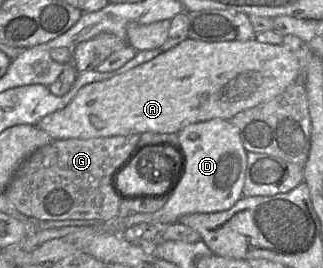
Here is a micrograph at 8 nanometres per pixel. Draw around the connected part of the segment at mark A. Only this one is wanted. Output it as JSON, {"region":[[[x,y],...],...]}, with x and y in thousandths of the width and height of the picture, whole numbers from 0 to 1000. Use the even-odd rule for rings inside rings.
{"region":[[[579,142],[542,175],[495,198],[452,235],[433,239],[387,272],[344,295],[279,310],[257,321],[223,377],[195,407],[139,433],[115,474],[149,496],[167,522],[198,519],[285,519],[307,511],[390,507],[406,500],[440,500],[449,493],[483,493],[511,500],[548,500],[563,478],[585,463],[628,455],[663,440],[712,448],[734,422],[793,399],[870,351],[889,325],[932,299],[932,261],[920,213],[882,175],[882,168],[827,164],[777,146],[768,153],[687,153],[638,157]]]}

